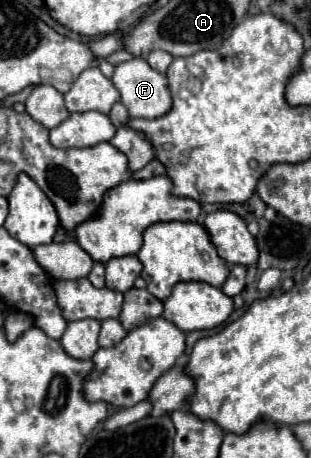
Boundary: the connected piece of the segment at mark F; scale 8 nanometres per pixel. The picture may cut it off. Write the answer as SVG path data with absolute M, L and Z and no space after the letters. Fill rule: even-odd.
M135 57L131 61L119 63L113 73L113 85L121 93L121 103L129 109L131 117L145 117L155 119L165 115L171 109L171 91L167 85L167 77L155 69L149 67L149 63L143 57Z

